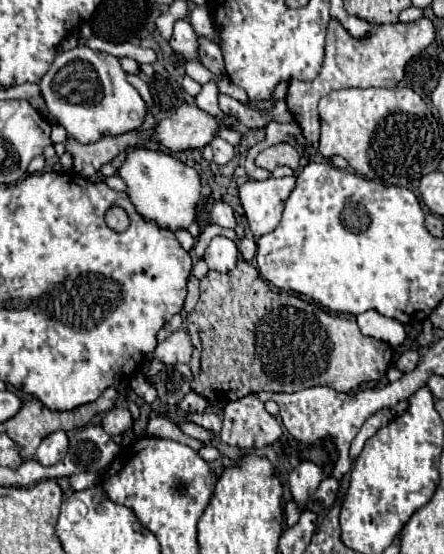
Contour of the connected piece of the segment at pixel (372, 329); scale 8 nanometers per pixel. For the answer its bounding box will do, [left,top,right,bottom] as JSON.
[358,310,406,348]

